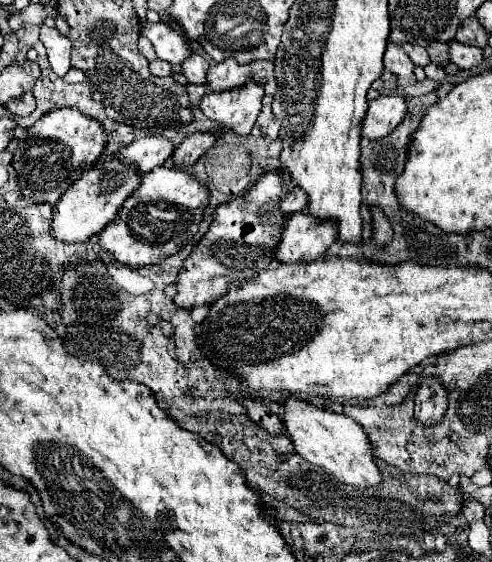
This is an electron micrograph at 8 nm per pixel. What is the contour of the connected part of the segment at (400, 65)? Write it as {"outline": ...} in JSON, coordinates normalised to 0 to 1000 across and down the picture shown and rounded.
{"outline":[[[793,77],[780,94],[780,119],[797,126],[805,137],[841,137],[841,112],[817,91],[813,80]]]}

